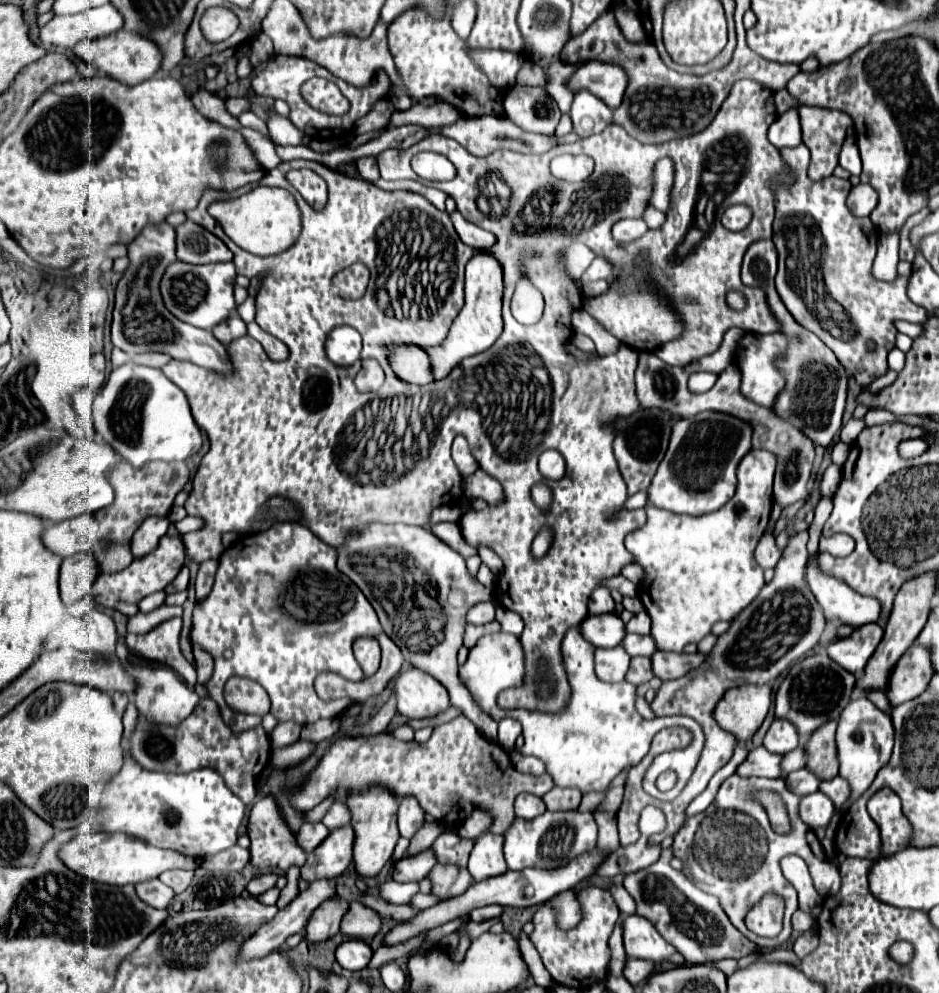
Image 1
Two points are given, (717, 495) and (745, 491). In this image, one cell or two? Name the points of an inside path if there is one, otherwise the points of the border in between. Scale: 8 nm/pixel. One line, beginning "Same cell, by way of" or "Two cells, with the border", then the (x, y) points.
Two cells, with the border (665, 509), (672, 513), (700, 516), (706, 513), (713, 513), (720, 509), (720, 507), (723, 507), (736, 494), (736, 472), (738, 465), (751, 449)

